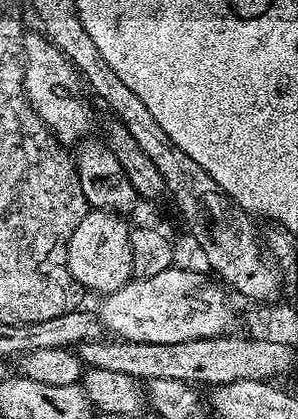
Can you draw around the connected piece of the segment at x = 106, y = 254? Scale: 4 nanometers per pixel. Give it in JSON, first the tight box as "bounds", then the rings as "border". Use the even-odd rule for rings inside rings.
{"bounds":[65,210,134,293],"border":[[[86,210],[83,221],[75,225],[65,247],[65,265],[74,284],[89,291],[108,293],[119,290],[134,278],[132,271],[130,224],[125,224],[120,214],[112,211]]]}

